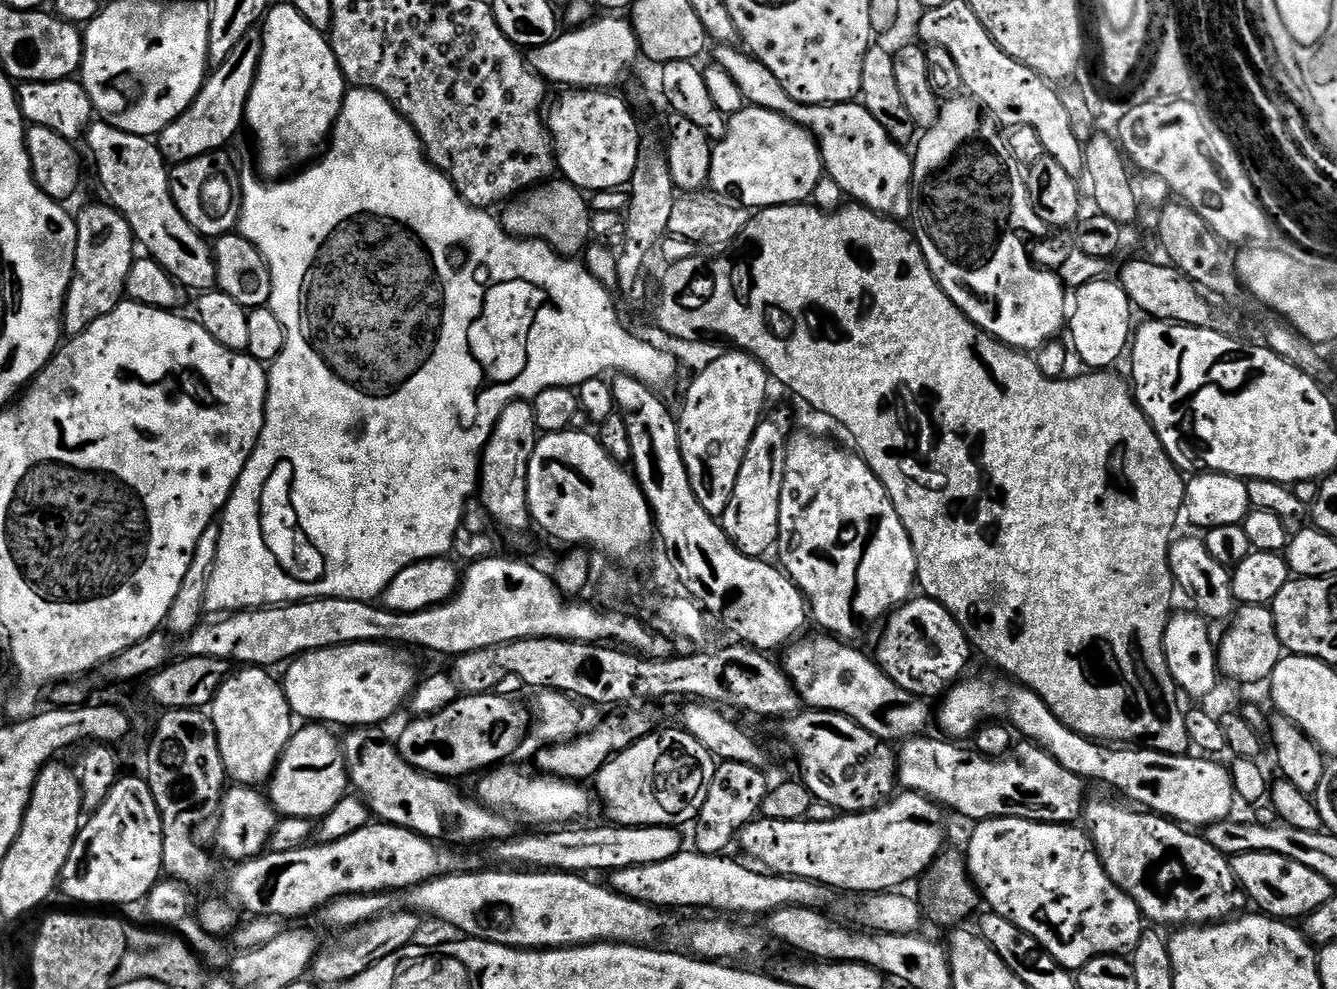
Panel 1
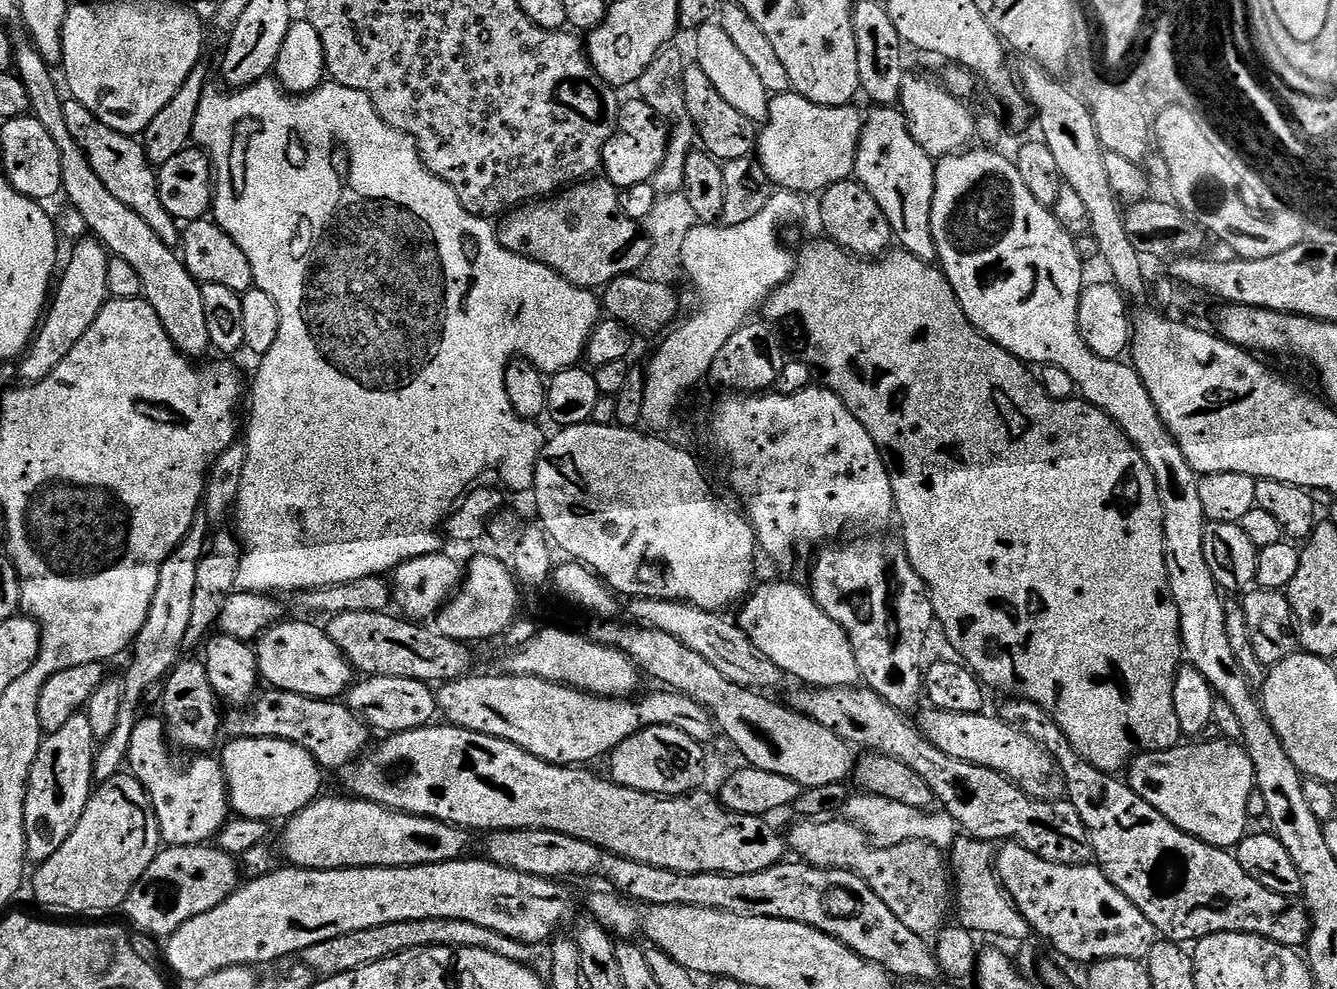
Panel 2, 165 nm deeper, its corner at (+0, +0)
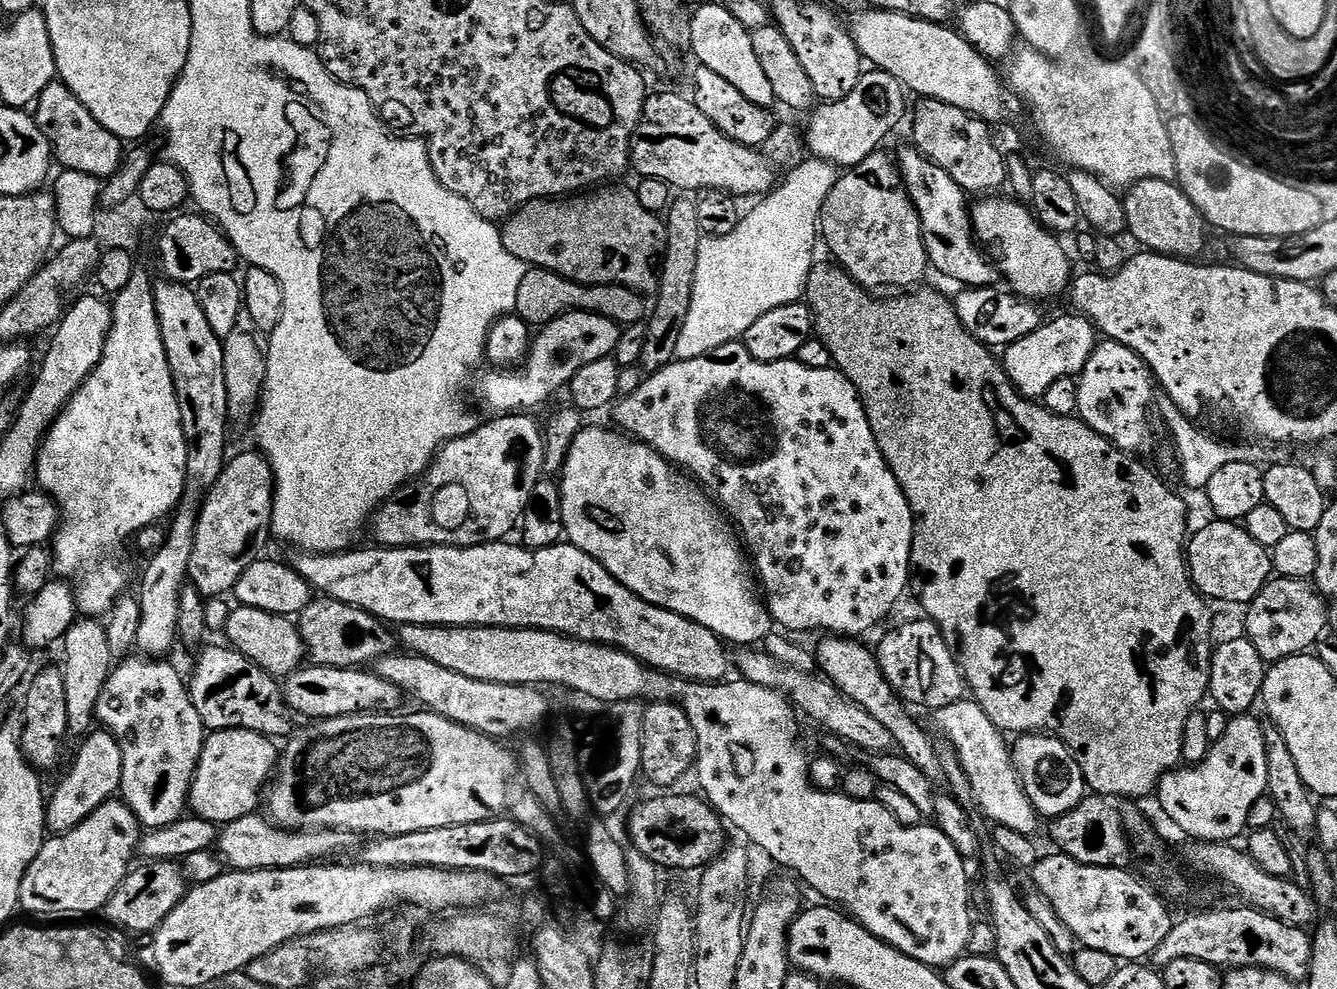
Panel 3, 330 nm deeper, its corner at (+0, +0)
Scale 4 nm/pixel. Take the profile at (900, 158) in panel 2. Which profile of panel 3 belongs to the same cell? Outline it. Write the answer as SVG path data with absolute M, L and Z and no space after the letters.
M907 146L898 156L898 171L908 189L908 197L920 215L928 263L948 280L957 280L964 288L990 288L997 283L998 268L984 257L985 249L972 231L970 204L958 182L934 162L930 162L915 146Z

